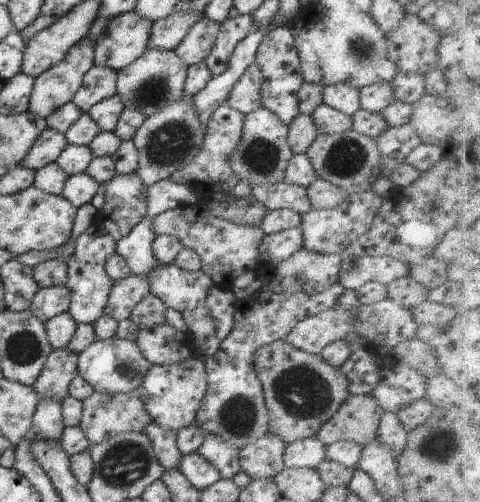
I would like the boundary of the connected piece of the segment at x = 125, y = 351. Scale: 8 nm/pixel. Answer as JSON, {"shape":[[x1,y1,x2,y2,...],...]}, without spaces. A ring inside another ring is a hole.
{"shape":[[114,337,112,339,96,340,90,347,86,347,80,355,77,355,77,375,82,377,94,392,109,394,137,393,142,379,146,377,152,363,142,355,136,341]]}

